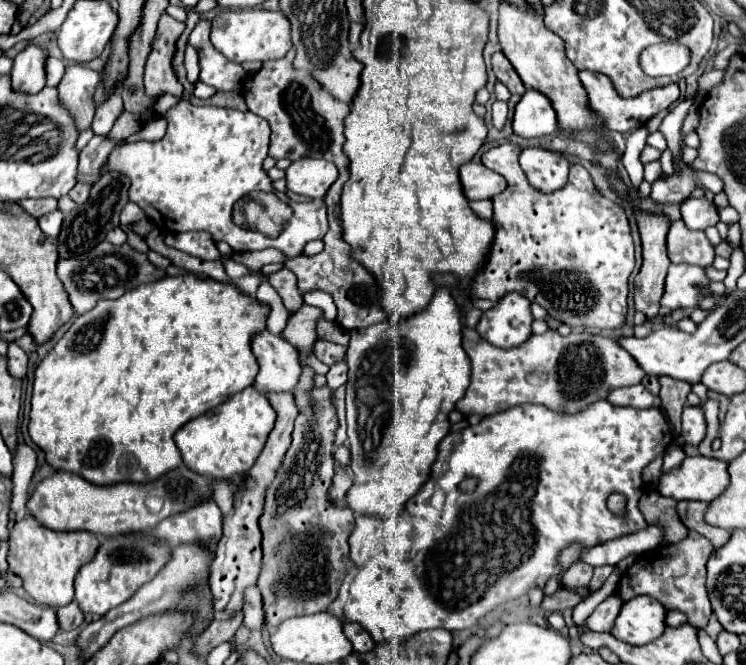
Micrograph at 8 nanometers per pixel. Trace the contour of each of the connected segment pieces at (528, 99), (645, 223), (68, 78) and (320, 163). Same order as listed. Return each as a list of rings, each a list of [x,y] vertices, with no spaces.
[[[528,90],[516,104],[512,128],[524,138],[552,134],[558,128],[552,102],[538,90]]]
[[[636,212],[636,220],[638,220],[642,248],[644,248],[642,252],[644,264],[640,268],[640,274],[634,278],[634,302],[636,302],[638,312],[642,312],[646,318],[654,318],[658,316],[658,310],[660,310],[660,298],[664,294],[664,278],[670,266],[670,258],[666,252],[666,234],[668,234],[670,222],[668,218],[646,214],[646,212]]]
[[[72,64],[66,68],[62,82],[56,86],[58,102],[74,118],[78,132],[88,130],[92,124],[94,110],[96,110],[94,92],[96,92],[96,86],[100,84],[100,78],[102,76],[98,72],[80,64]]]
[[[302,158],[292,162],[286,170],[288,190],[308,198],[324,198],[336,178],[338,170],[334,164],[322,158]]]

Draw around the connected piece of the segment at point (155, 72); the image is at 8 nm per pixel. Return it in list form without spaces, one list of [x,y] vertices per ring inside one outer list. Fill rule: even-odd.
[[[162,12],[158,20],[158,30],[154,38],[152,52],[146,62],[144,72],[144,88],[146,96],[158,100],[164,94],[172,94],[176,98],[182,96],[182,84],[178,82],[172,70],[172,56],[176,50],[176,40],[182,34],[184,24]]]

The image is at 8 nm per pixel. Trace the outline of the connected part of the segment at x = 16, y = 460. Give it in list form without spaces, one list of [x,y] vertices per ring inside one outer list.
[[[18,442],[16,452],[12,456],[12,464],[14,464],[14,498],[12,498],[12,512],[16,514],[15,523],[19,522],[26,516],[26,494],[30,488],[30,478],[36,470],[36,454],[30,446],[26,446],[24,442]]]

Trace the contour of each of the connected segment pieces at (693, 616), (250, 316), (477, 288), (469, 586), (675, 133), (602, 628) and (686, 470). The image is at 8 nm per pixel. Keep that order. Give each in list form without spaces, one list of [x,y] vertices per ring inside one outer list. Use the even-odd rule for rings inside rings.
[[[690,530],[688,536],[678,544],[662,544],[650,552],[644,552],[636,558],[636,562],[622,574],[616,594],[626,602],[638,595],[649,595],[658,598],[668,610],[680,610],[688,616],[688,622],[696,628],[704,628],[710,620],[712,608],[706,592],[706,562],[714,546],[710,540]],[[698,550],[700,550],[700,566],[698,566]]]
[[[192,274],[186,276],[166,276],[154,284],[138,286],[138,290],[130,290],[118,300],[102,300],[98,302],[90,312],[78,316],[74,324],[68,328],[68,332],[56,342],[56,346],[40,360],[34,372],[34,384],[32,384],[32,410],[30,410],[30,424],[28,434],[32,442],[46,454],[46,462],[60,472],[72,472],[82,476],[84,480],[108,486],[118,482],[154,482],[166,472],[178,468],[182,464],[180,450],[174,446],[174,434],[192,418],[220,406],[226,398],[234,396],[236,392],[248,388],[256,374],[258,364],[254,360],[254,354],[250,352],[250,332],[258,332],[258,328],[266,328],[266,316],[270,308],[268,304],[262,304],[258,300],[252,300],[250,296],[244,296],[238,292],[234,284],[220,284],[216,280],[200,280]]]
[[[506,142],[482,156],[482,164],[502,174],[508,188],[494,196],[494,226],[496,238],[490,248],[488,264],[478,272],[474,280],[474,294],[492,302],[504,298],[510,292],[526,296],[530,302],[540,304],[552,318],[568,326],[596,326],[596,328],[620,328],[626,320],[628,276],[634,270],[634,244],[630,236],[630,224],[624,208],[598,194],[588,170],[580,164],[570,166],[568,182],[550,194],[536,190],[518,164],[520,146]]]
[[[598,400],[598,402],[594,402],[594,404],[590,404],[590,406],[586,406],[586,408],[584,408],[584,410],[582,410],[582,412],[574,412],[574,414],[568,414],[568,412],[558,412],[558,410],[550,410],[550,408],[546,408],[546,406],[542,406],[542,404],[520,404],[520,406],[512,406],[512,408],[508,408],[508,410],[504,410],[504,412],[498,412],[498,414],[492,414],[492,416],[486,416],[486,418],[484,418],[484,420],[482,420],[482,422],[480,422],[480,424],[476,424],[476,426],[468,426],[468,428],[464,428],[464,430],[460,430],[460,432],[450,432],[450,434],[448,434],[448,436],[446,436],[446,438],[444,438],[444,440],[442,440],[442,442],[440,442],[440,446],[438,446],[438,458],[436,458],[436,462],[434,462],[434,466],[432,466],[432,474],[430,474],[430,478],[428,478],[428,482],[426,482],[426,484],[424,484],[424,486],[422,486],[422,490],[420,490],[420,492],[418,492],[418,494],[416,494],[416,496],[414,496],[414,498],[412,498],[412,500],[410,500],[410,502],[408,502],[408,504],[406,504],[406,510],[404,510],[404,512],[400,512],[400,515],[401,515],[401,513],[402,513],[402,516],[398,516],[398,520],[396,520],[396,522],[390,522],[390,520],[382,520],[382,519],[379,519],[379,518],[378,518],[378,520],[380,520],[380,522],[382,522],[382,530],[380,530],[380,532],[382,532],[382,534],[380,534],[380,538],[376,538],[376,542],[374,542],[374,544],[372,544],[372,550],[370,550],[370,556],[368,556],[368,560],[366,560],[366,564],[364,564],[364,566],[360,566],[360,568],[355,568],[355,570],[353,570],[353,571],[352,571],[352,572],[351,572],[351,574],[349,574],[349,575],[347,575],[347,576],[345,576],[345,578],[344,578],[344,580],[343,580],[343,581],[342,581],[342,584],[341,584],[341,586],[340,586],[340,588],[339,588],[339,591],[338,591],[338,596],[337,596],[337,597],[336,597],[336,599],[335,599],[335,600],[334,600],[334,601],[333,601],[333,602],[332,602],[332,603],[331,603],[331,604],[330,604],[330,605],[329,605],[329,607],[328,607],[328,609],[327,609],[327,611],[328,611],[328,612],[329,612],[329,613],[331,613],[331,614],[333,614],[333,615],[334,615],[334,616],[335,616],[335,610],[342,610],[342,613],[341,613],[341,620],[342,620],[342,617],[344,617],[344,618],[345,618],[345,620],[346,620],[346,622],[356,622],[356,624],[360,624],[360,626],[362,626],[362,628],[364,628],[364,630],[366,630],[366,632],[368,632],[368,634],[370,634],[370,636],[372,636],[372,640],[374,640],[374,642],[376,642],[376,644],[382,644],[382,642],[392,642],[392,644],[398,644],[398,646],[400,646],[400,644],[404,644],[404,642],[406,642],[406,640],[408,640],[408,638],[410,638],[410,636],[412,636],[412,634],[418,634],[418,632],[424,632],[424,630],[434,630],[434,628],[444,628],[444,630],[464,630],[464,628],[472,628],[472,626],[476,626],[476,624],[478,624],[478,622],[480,622],[480,620],[482,620],[482,618],[484,618],[484,616],[486,616],[486,614],[490,614],[490,612],[492,612],[492,610],[494,610],[494,608],[498,608],[498,606],[500,606],[500,604],[506,604],[506,602],[510,602],[510,600],[516,600],[516,598],[520,598],[520,596],[524,596],[524,594],[526,594],[526,592],[528,592],[528,590],[530,590],[530,588],[532,588],[532,586],[538,586],[538,588],[544,588],[544,584],[546,584],[546,580],[548,580],[548,578],[550,578],[550,576],[558,576],[558,574],[560,574],[560,566],[558,566],[558,562],[556,562],[556,556],[558,556],[558,552],[560,552],[560,550],[562,550],[562,548],[566,548],[566,546],[568,546],[568,544],[572,544],[572,542],[582,542],[582,544],[586,544],[586,546],[598,546],[598,544],[602,544],[602,542],[606,542],[606,540],[614,540],[614,538],[618,538],[618,536],[624,536],[624,534],[630,534],[630,532],[636,532],[636,530],[638,530],[638,528],[644,528],[644,526],[646,526],[646,520],[644,520],[644,516],[642,516],[642,512],[640,512],[640,510],[638,510],[638,508],[636,508],[636,506],[638,506],[638,500],[640,500],[640,496],[642,496],[642,492],[644,492],[644,482],[642,482],[642,470],[644,470],[644,468],[646,468],[646,466],[648,466],[648,464],[650,464],[650,462],[652,462],[652,460],[654,460],[654,458],[656,458],[656,456],[660,456],[660,454],[664,454],[664,452],[666,452],[666,446],[668,446],[668,444],[670,444],[670,440],[672,440],[672,434],[670,434],[670,426],[668,426],[668,422],[666,422],[666,418],[664,418],[664,414],[662,414],[662,410],[660,410],[660,408],[644,408],[644,410],[640,410],[640,408],[632,408],[632,406],[614,406],[614,404],[610,404],[610,402],[608,402],[608,400]],[[468,476],[474,476],[474,478],[478,478],[478,488],[476,488],[476,492],[474,492],[474,494],[462,494],[462,492],[460,492],[460,488],[458,488],[458,484],[460,484],[460,482],[462,482],[462,480],[464,480],[464,478],[468,478]],[[438,488],[440,488],[440,490],[444,490],[444,494],[446,494],[446,500],[444,500],[444,504],[442,504],[442,508],[440,508],[440,510],[438,510],[438,508],[434,508],[434,506],[432,506],[432,496],[434,496],[434,492],[436,492],[436,490],[438,490]],[[614,492],[618,492],[618,494],[624,494],[624,496],[626,496],[626,514],[620,514],[620,516],[616,516],[616,514],[612,514],[612,512],[610,512],[610,510],[608,510],[608,506],[606,506],[606,500],[608,500],[608,496],[610,496],[610,494],[614,494]]]
[[[692,100],[678,102],[678,104],[670,110],[670,114],[662,120],[662,124],[660,124],[660,128],[658,128],[658,130],[664,134],[666,142],[668,142],[668,148],[670,148],[670,152],[672,152],[674,162],[678,160],[678,152],[680,152],[680,128],[682,128],[682,122],[684,122],[684,118],[688,116],[688,108],[690,108],[692,104],[694,104]]]
[[[608,596],[604,602],[598,604],[598,608],[588,616],[586,628],[592,632],[610,632],[614,626],[614,620],[622,608],[622,602],[618,596]]]
[[[686,456],[684,462],[660,476],[658,492],[674,500],[716,500],[730,484],[728,462],[708,456]]]

